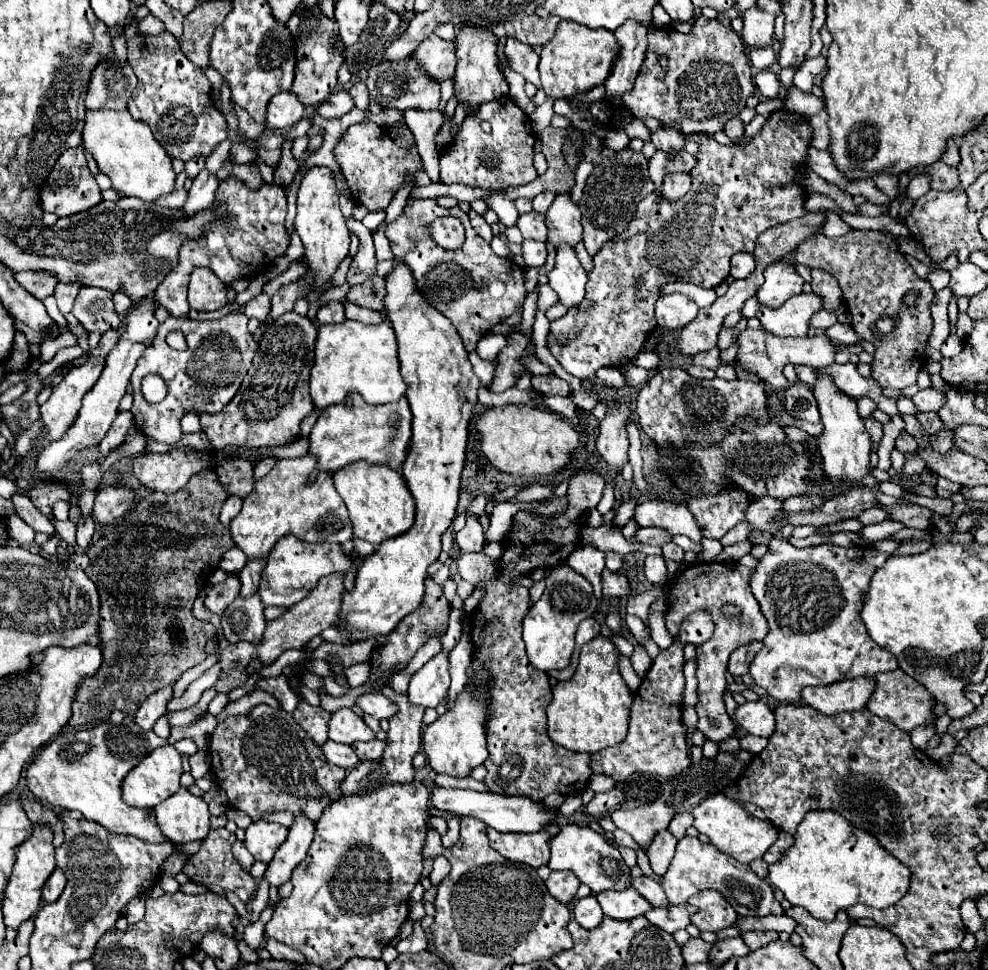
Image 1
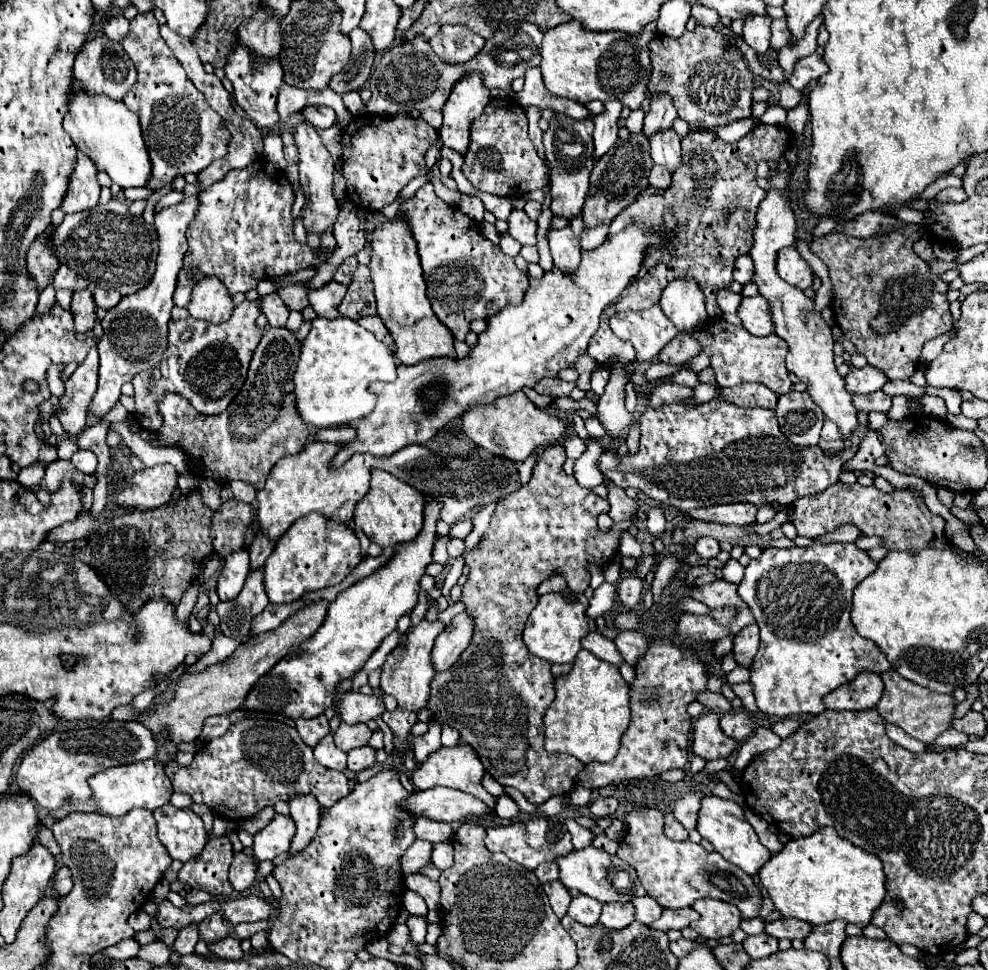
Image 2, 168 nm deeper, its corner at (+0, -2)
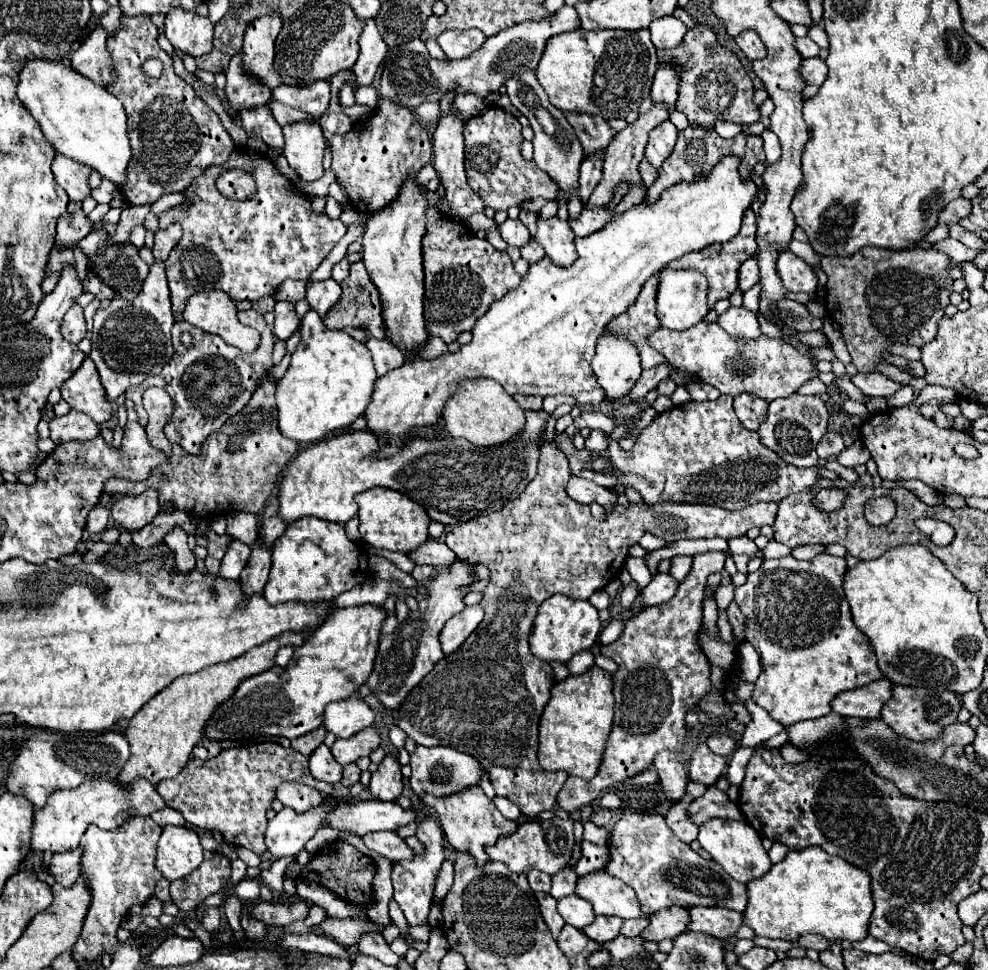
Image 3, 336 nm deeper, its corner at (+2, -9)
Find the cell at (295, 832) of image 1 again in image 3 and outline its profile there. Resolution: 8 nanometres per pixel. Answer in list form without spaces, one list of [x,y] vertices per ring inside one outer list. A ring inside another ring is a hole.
[[[283,782],[277,786],[277,800],[283,802],[283,806],[289,806],[297,812],[305,812],[307,808],[319,806],[323,802],[323,794],[311,786],[295,784],[295,782]]]

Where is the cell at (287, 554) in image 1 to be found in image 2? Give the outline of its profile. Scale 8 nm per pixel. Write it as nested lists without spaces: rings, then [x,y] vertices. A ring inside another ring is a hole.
[[[311,513],[295,521],[287,533],[275,543],[273,553],[265,561],[265,593],[271,603],[293,603],[307,591],[317,591],[341,583],[361,561],[359,539],[341,523],[327,521],[319,513]]]

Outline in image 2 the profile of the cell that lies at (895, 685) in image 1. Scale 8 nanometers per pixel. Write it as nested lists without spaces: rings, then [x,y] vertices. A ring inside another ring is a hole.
[[[889,669],[885,673],[881,673],[883,679],[883,697],[877,703],[877,713],[893,725],[899,725],[907,735],[911,735],[913,739],[919,739],[923,743],[931,743],[939,733],[943,733],[945,729],[951,727],[951,717],[955,711],[955,701],[951,695],[941,695],[941,693],[933,693],[917,683],[911,683],[907,679],[903,679],[897,671]]]

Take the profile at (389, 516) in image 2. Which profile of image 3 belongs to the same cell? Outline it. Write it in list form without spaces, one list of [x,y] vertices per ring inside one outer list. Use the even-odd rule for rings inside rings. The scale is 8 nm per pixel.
[[[371,488],[371,490],[355,496],[355,502],[359,504],[361,538],[375,548],[385,548],[385,550],[409,554],[411,550],[415,550],[419,544],[423,544],[429,538],[427,528],[431,524],[431,518],[427,516],[425,508],[395,490]]]

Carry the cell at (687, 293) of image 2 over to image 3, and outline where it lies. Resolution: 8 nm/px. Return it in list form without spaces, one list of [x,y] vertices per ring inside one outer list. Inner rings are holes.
[[[665,268],[659,272],[659,282],[657,282],[657,318],[661,326],[671,328],[671,330],[687,330],[701,322],[705,314],[709,312],[707,306],[707,278],[701,272],[695,270],[671,270]]]

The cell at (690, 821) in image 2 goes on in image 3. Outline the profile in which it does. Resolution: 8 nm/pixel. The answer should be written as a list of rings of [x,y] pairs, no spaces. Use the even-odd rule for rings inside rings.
[[[711,786],[711,788],[707,788],[707,792],[701,798],[697,798],[689,804],[689,816],[695,824],[705,824],[711,818],[729,818],[731,816],[731,820],[739,820],[739,818],[743,818],[743,812],[737,802],[731,802],[727,798],[725,792]]]

